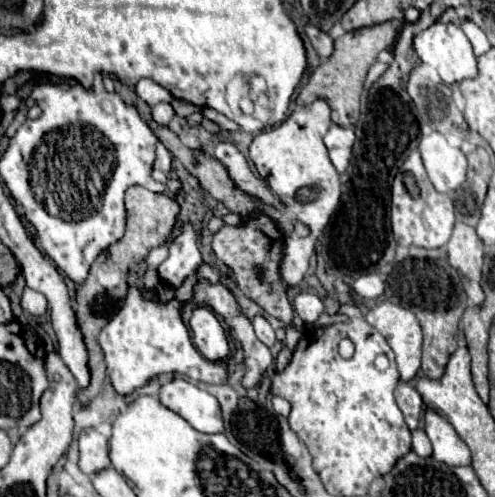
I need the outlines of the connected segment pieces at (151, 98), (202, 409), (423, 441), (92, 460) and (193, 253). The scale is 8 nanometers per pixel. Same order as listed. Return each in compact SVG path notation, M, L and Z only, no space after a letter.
M140 79L134 89L136 89L138 97L144 99L150 107L154 107L156 103L162 103L162 101L168 101L168 103L172 101L170 91L166 91L162 85L158 85L158 83L152 81L152 79Z
M174 377L172 381L160 387L158 399L164 407L184 417L196 431L222 433L224 429L224 421L216 397L192 385L190 381Z
M422 429L412 431L412 451L418 453L418 457L430 457L432 455L430 439L426 437L426 433Z
M84 429L78 437L78 447L80 447L78 467L82 473L94 475L98 469L104 469L110 465L108 439L102 433L94 429Z
M188 221L182 225L180 235L176 235L168 245L168 257L158 267L159 277L168 285L178 287L188 273L194 273L202 263L198 249L198 235L194 225Z

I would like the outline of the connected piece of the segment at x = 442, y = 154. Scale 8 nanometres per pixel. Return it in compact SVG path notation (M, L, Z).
M430 133L420 141L426 173L440 193L450 193L466 181L466 155L452 147L442 133Z

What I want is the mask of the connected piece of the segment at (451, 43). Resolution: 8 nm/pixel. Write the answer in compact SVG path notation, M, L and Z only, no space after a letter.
M436 21L434 25L430 25L428 29L424 29L422 33L418 33L414 37L414 49L416 49L420 63L434 67L438 71L440 79L448 85L460 83L462 79L468 79L468 77L476 77L476 73L478 73L476 71L476 57L472 53L472 45L470 45L468 37L464 35L464 31L454 23Z

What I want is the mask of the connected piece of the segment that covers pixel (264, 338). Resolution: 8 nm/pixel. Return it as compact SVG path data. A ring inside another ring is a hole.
M256 315L252 319L252 325L254 325L254 331L256 331L256 337L266 345L266 347L272 347L276 343L276 337L274 337L274 329L272 325L262 317L262 315Z

